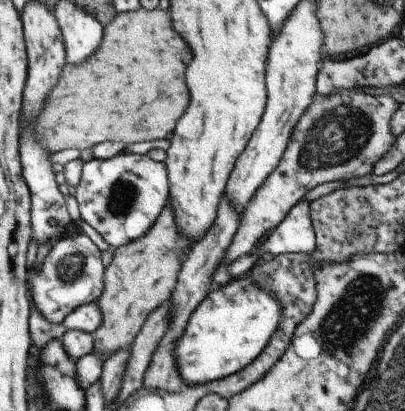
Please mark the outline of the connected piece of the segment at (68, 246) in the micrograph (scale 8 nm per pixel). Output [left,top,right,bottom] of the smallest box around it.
[31,234,103,323]

